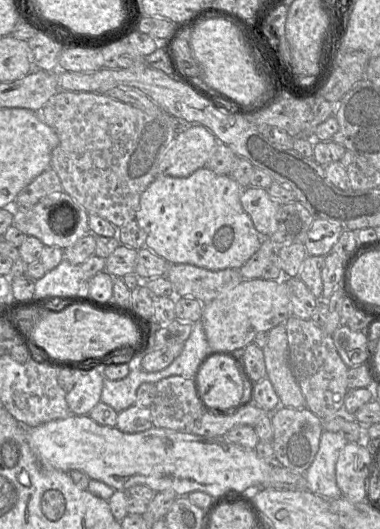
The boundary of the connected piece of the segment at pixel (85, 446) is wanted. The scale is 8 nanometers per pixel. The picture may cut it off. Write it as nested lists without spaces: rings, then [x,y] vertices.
[[[70,414],[63,419],[52,420],[33,428],[27,428],[29,443],[43,465],[70,471],[78,469],[91,479],[99,480],[114,490],[125,491],[137,484],[147,485],[155,493],[173,490],[177,496],[187,496],[194,491],[219,498],[227,493],[250,493],[261,488],[273,468],[273,464],[259,458],[254,449],[230,442],[225,436],[204,437],[190,431],[151,427],[143,432],[125,433],[116,426],[98,424],[89,415]]]

